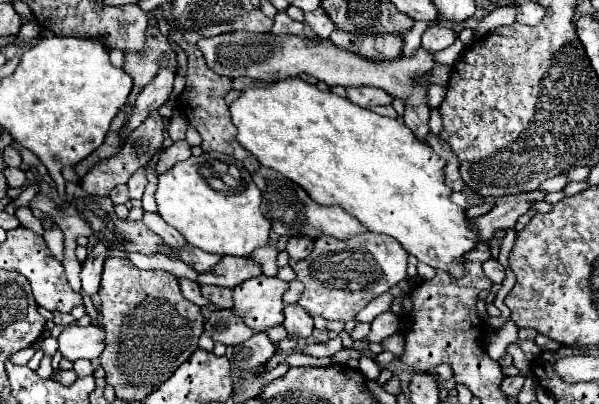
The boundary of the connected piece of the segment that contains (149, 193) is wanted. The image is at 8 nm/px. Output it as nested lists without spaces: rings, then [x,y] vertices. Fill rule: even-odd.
[[[159,152],[151,158],[149,170],[147,170],[147,180],[149,180],[149,184],[147,184],[145,194],[143,194],[143,200],[141,200],[141,202],[143,202],[143,210],[145,210],[145,212],[153,212],[153,208],[155,208],[155,188],[157,188],[157,176],[153,174],[153,170],[155,170],[157,160],[159,160]]]

